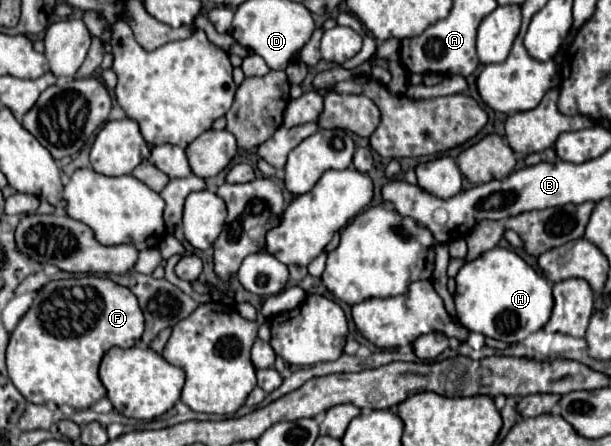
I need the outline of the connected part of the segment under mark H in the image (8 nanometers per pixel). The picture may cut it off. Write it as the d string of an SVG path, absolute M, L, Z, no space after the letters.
M499 246L473 262L465 262L455 280L455 308L459 324L469 332L479 332L507 344L519 344L529 334L541 330L551 318L551 310L555 306L551 284L521 256Z

